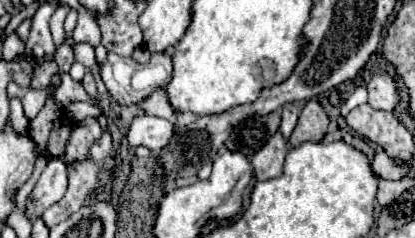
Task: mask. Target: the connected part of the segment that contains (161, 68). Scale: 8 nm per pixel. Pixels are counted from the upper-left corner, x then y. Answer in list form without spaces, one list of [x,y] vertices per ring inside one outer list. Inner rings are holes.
[[[109,52],[107,62],[99,68],[99,72],[107,86],[107,92],[119,106],[135,106],[135,104],[143,102],[145,98],[149,98],[155,90],[165,88],[171,82],[173,60],[171,60],[171,54],[161,52],[161,54],[153,54],[147,64],[139,64],[131,56],[117,56],[117,54]]]

